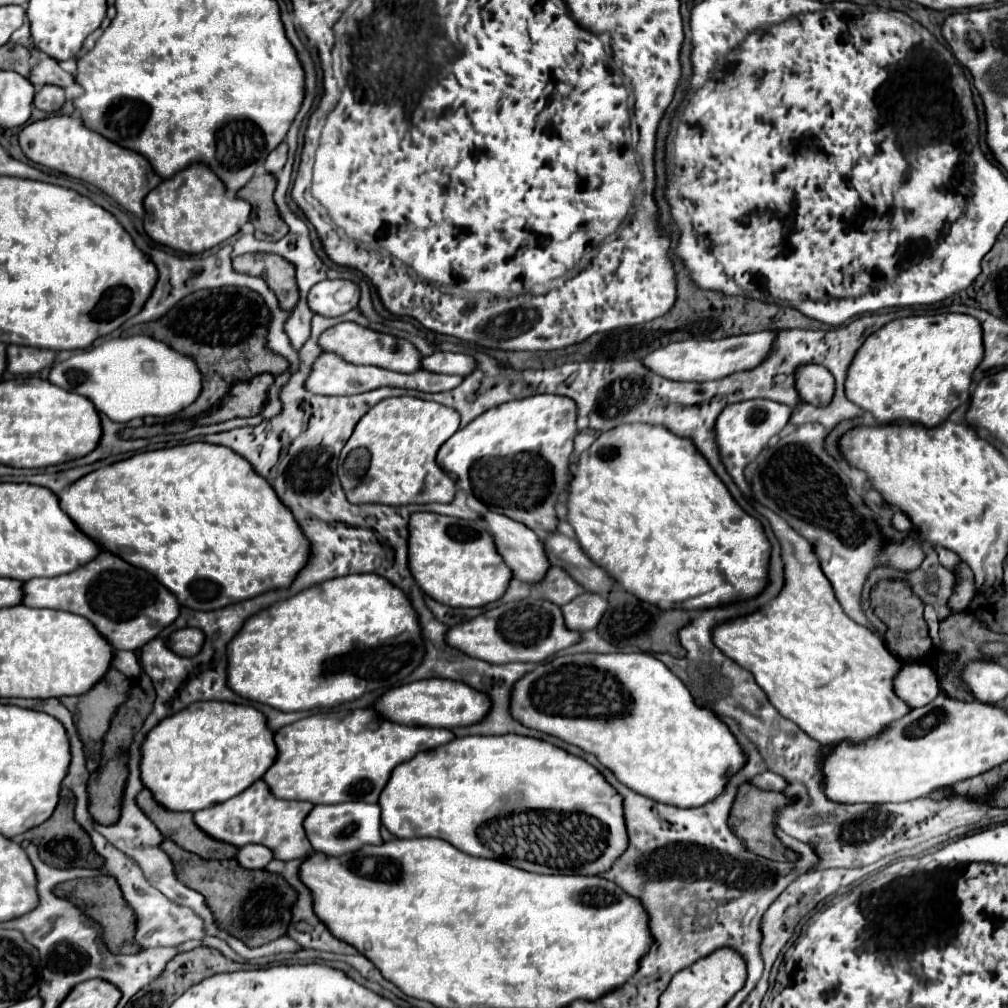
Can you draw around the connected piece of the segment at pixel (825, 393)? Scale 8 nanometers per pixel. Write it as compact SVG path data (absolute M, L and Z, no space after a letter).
M802 365L796 369L796 389L800 399L816 405L830 403L834 395L834 377L822 365Z

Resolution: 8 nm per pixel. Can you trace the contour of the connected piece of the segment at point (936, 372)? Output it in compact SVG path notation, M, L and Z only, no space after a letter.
M940 313L940 315L920 315L896 319L884 325L880 331L872 333L864 347L856 351L846 375L846 395L870 411L878 423L920 423L924 427L940 425L958 405L970 399L970 377L978 367L984 353L982 345L982 325L970 315L962 313Z

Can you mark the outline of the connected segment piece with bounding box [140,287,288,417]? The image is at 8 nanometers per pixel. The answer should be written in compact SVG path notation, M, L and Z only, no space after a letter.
M218 287L196 291L176 303L162 319L140 325L142 333L148 333L158 341L168 343L174 351L192 357L202 373L200 397L188 409L180 411L178 417L196 417L208 411L208 407L228 393L228 387L232 387L236 379L252 379L262 373L280 375L288 369L286 359L264 351L268 319L268 307L264 307L260 295L254 291L244 287Z

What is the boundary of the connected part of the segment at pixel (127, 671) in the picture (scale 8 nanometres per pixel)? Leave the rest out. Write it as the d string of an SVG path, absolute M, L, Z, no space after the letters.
M114 651L112 657L112 667L118 669L120 673L124 673L130 679L136 679L136 673L140 673L136 655L132 651Z

